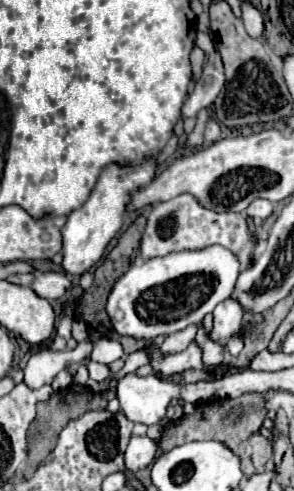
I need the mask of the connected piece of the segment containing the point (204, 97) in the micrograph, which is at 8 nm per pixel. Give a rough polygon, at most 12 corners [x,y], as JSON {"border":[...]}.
{"border":[[197,31],[207,64],[181,106],[181,118],[209,108],[225,84],[211,35]]}

